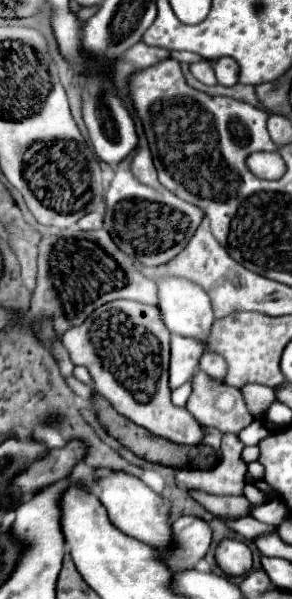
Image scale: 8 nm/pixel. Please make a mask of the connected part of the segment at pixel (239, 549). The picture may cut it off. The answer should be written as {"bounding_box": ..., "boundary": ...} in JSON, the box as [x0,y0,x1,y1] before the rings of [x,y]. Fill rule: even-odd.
{"bounding_box":[216,540,252,576],"boundary":[[[222,540],[216,548],[216,562],[228,576],[248,574],[252,568],[252,552],[238,540]]]}

